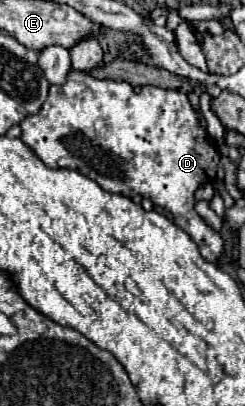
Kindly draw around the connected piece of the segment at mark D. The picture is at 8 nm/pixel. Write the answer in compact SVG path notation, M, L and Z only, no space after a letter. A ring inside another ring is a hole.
M70 70L68 78L60 86L50 86L48 98L36 114L26 116L20 122L22 142L48 166L48 168L72 168L98 182L100 188L112 194L122 194L132 198L142 194L152 200L154 206L162 206L172 212L176 224L184 228L188 236L198 244L200 254L206 260L216 262L222 254L224 242L196 212L194 212L194 192L202 182L214 180L220 152L214 148L214 142L206 130L206 120L202 110L196 110L184 92L164 90L156 86L144 86L142 92L134 92L128 82L98 80L86 72ZM104 118L108 122L108 136L100 136L96 130L96 120Z

